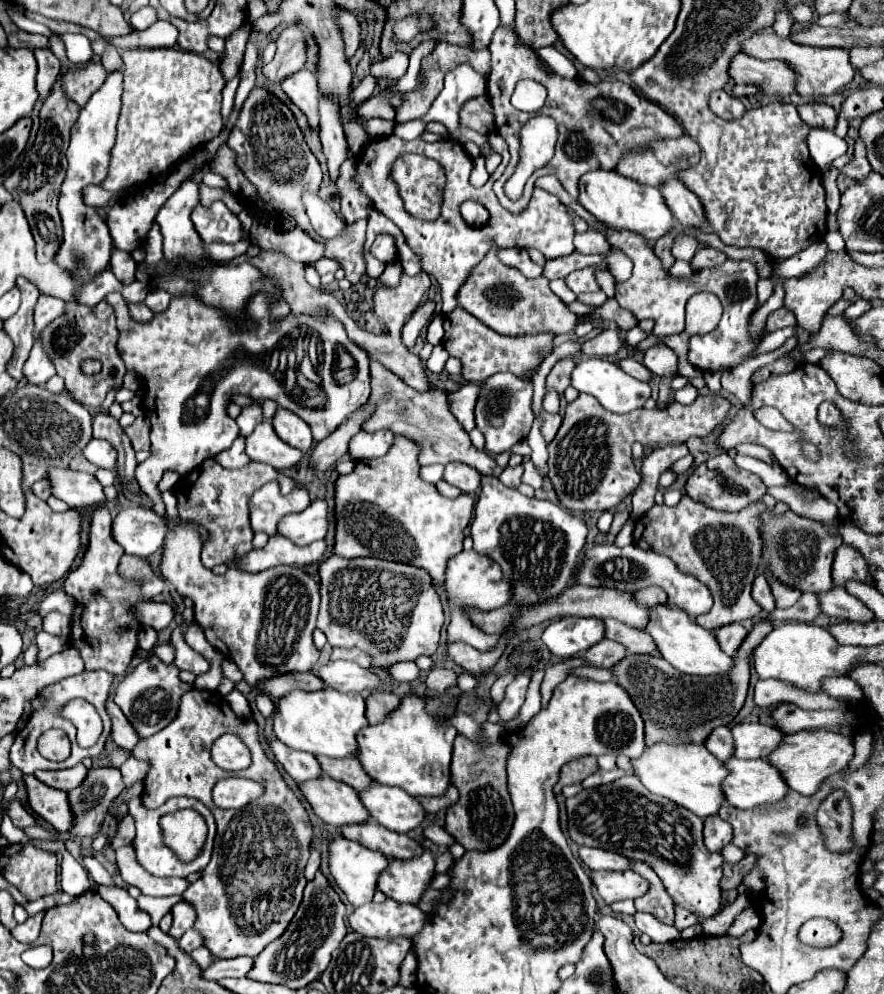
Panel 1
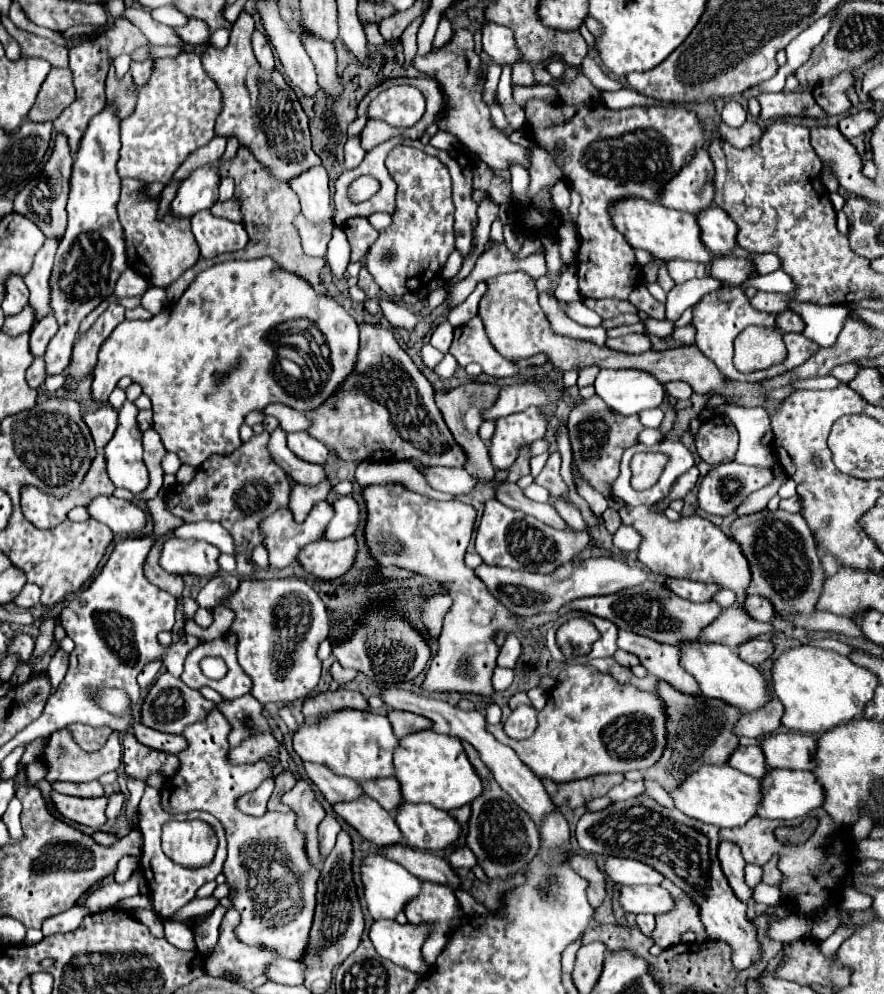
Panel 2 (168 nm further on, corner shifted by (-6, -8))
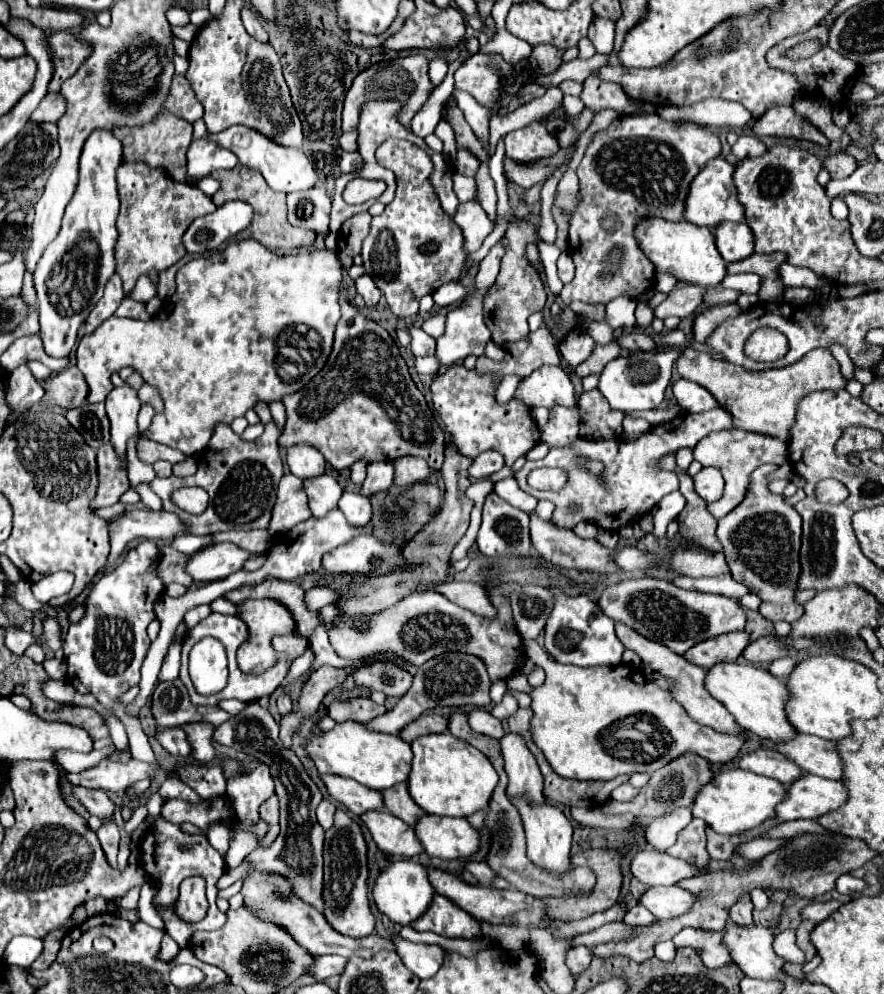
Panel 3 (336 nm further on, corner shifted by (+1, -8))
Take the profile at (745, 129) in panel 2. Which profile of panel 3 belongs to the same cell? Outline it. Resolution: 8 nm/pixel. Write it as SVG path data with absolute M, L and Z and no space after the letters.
M750 123L750 135L748 133L742 133L736 141L736 145L732 147L734 155L738 159L746 159L746 157L760 157L764 155L768 149L764 147L764 143L752 133L752 123Z

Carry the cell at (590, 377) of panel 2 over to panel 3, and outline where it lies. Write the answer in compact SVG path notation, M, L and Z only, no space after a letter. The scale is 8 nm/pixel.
M614 335L614 339L610 343L594 347L592 355L576 367L576 375L586 377L586 375L592 375L592 373L600 373L606 367L606 363L620 357L620 353L622 353L622 347L618 345L618 337Z

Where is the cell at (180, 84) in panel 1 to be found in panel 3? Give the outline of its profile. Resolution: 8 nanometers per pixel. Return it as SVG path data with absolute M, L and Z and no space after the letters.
M174 75L174 85L170 89L170 97L166 101L166 109L172 115L178 115L190 123L194 123L196 119L202 117L202 105L196 99L194 91L190 89L190 83L186 77L178 77Z

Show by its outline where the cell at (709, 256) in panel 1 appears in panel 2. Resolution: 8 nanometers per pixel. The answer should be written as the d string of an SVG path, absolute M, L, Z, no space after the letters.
M715 257L709 265L709 275L713 279L719 279L725 285L741 285L753 269L755 269L753 263L747 259Z

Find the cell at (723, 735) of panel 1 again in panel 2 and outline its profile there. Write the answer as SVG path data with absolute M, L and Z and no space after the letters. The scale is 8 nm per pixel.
M747 745L747 747L737 747L731 755L729 755L729 761L727 761L733 769L741 771L741 773L747 773L751 777L757 777L761 779L769 767L765 765L765 757L761 753L759 747L755 745Z

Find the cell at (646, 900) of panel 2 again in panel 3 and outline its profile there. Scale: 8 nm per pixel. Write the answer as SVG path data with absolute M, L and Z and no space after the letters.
M650 887L640 903L646 905L656 919L674 919L692 909L696 895L682 887Z

